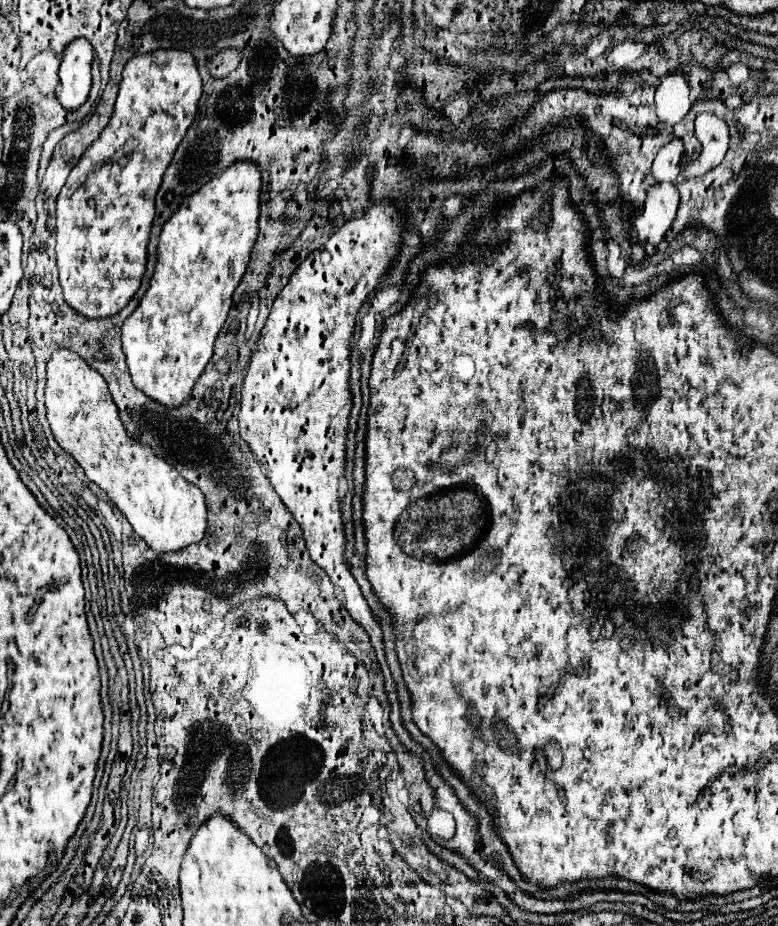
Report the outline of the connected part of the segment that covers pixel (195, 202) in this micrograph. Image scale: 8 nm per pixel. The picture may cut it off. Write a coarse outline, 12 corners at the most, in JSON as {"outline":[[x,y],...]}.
{"outline":[[239,160],[161,230],[121,326],[133,384],[185,402],[257,238]]}

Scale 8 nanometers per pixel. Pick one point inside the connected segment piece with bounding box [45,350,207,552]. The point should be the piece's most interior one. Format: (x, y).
(162, 507)

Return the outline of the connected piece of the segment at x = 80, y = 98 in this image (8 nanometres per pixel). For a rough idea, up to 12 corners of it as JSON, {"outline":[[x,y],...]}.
{"outline":[[85,38],[61,58],[59,102],[79,108],[91,90],[93,48]]}

